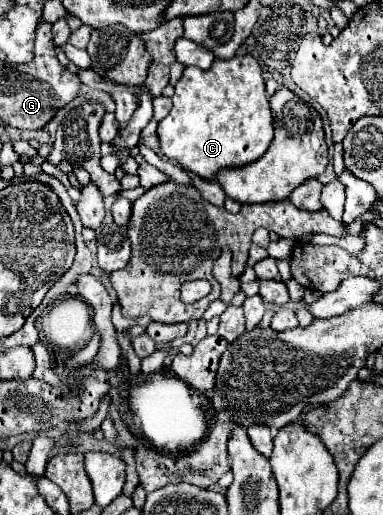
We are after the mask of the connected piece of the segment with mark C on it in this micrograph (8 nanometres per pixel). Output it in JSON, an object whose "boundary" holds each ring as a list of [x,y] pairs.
{"boundary":[[[250,55],[216,59],[208,71],[186,67],[174,85],[172,101],[172,111],[158,125],[160,147],[166,157],[204,179],[212,179],[224,167],[252,163],[272,141],[274,129],[262,69]]]}

